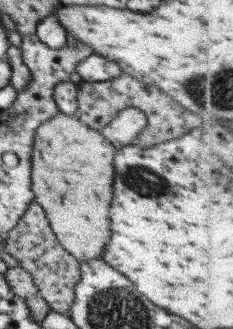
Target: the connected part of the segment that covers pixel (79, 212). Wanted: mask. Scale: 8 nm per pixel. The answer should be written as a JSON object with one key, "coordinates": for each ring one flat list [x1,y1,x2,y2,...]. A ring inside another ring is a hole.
{"coordinates":[[59,111,37,127,32,149,34,201,45,211,57,240,79,262,99,259,109,242,109,206,113,200,116,149,100,131]]}

